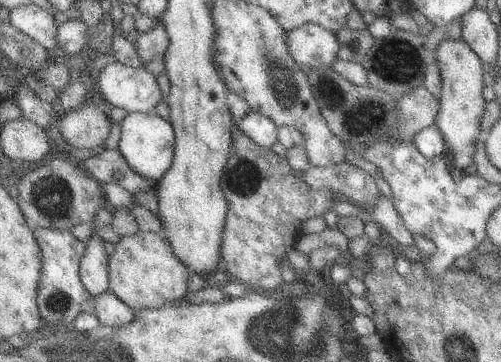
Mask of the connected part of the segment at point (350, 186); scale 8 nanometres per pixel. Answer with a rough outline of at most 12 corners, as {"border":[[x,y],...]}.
{"border":[[348,162],[310,165],[314,189],[343,193],[359,207],[380,198],[372,176]]}

